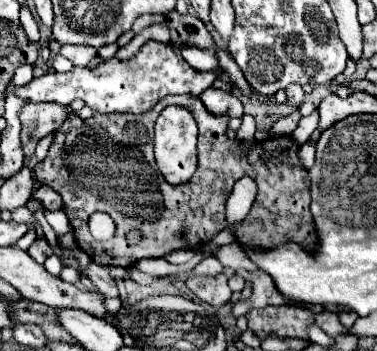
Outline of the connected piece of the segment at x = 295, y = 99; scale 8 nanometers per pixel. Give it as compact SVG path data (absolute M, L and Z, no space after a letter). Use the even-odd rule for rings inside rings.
M299 85L286 87L285 92L287 94L287 103L293 105L293 107L299 107L299 105L303 103L303 99L305 99L305 93L303 93L303 89L301 89ZM291 91L293 91L293 93L291 93Z

